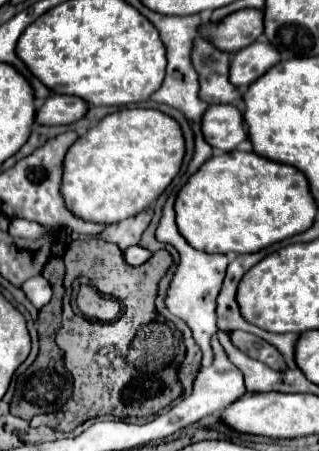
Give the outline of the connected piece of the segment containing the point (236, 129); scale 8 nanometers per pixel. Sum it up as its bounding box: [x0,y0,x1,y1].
[203,104,247,152]

